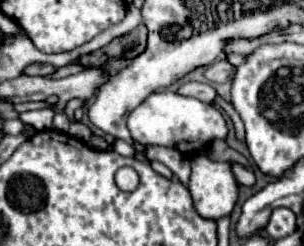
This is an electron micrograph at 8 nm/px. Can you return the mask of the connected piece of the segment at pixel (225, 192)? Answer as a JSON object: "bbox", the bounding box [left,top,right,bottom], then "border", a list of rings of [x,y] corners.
{"bbox":[189,156,239,220],"border":[[[197,156],[191,162],[191,182],[189,192],[195,204],[195,210],[203,218],[219,220],[221,216],[231,214],[239,186],[229,162],[215,162],[207,156]]]}

